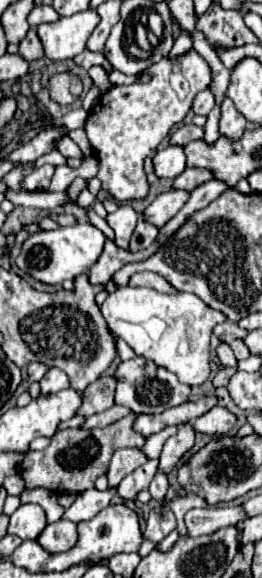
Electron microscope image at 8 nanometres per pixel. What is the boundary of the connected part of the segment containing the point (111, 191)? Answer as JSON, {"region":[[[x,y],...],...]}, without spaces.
{"region":[[[189,49],[181,57],[163,57],[159,63],[143,71],[139,83],[129,87],[115,85],[105,91],[99,101],[91,107],[85,133],[91,149],[99,159],[99,181],[101,189],[115,201],[145,199],[149,193],[147,173],[143,169],[145,157],[153,155],[163,137],[169,135],[173,125],[179,125],[191,109],[193,97],[207,89],[213,81],[209,63],[195,51]]]}

